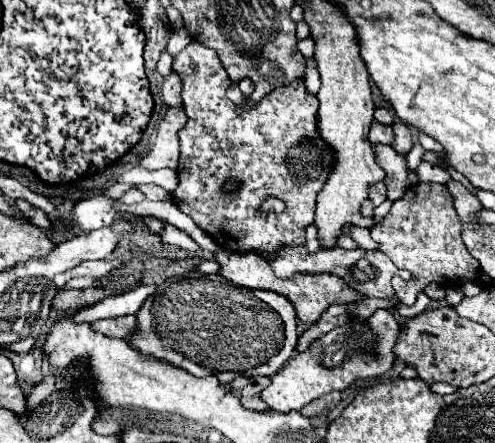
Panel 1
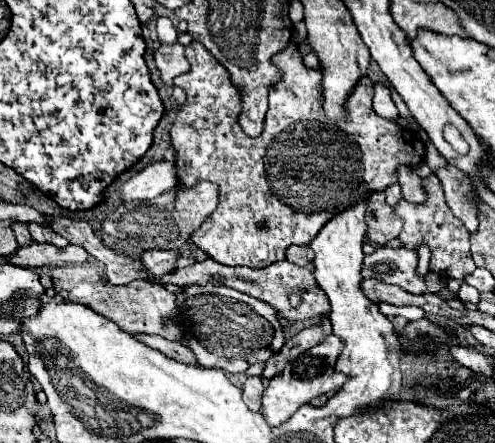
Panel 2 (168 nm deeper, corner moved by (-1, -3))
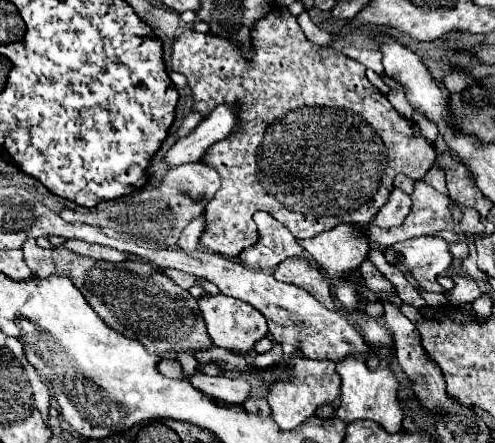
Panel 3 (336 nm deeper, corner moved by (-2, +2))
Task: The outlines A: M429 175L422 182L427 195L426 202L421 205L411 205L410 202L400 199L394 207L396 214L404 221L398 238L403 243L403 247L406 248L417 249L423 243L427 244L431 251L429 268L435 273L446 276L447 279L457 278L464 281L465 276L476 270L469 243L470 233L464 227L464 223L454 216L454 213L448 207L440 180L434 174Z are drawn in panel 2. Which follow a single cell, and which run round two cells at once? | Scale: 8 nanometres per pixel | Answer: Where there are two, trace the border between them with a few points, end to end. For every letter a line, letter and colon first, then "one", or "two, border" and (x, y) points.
A: one

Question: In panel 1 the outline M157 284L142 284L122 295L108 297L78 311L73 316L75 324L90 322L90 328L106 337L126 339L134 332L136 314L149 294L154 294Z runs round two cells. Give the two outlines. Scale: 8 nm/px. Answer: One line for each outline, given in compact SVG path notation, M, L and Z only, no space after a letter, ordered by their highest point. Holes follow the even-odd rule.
M142 284L122 295L102 299L91 307L78 311L72 319L79 325L82 322L93 322L98 319L136 315L147 296L154 294L155 290L157 284Z
M136 315L118 316L113 318L98 319L90 322L90 328L106 337L126 339L134 332Z

